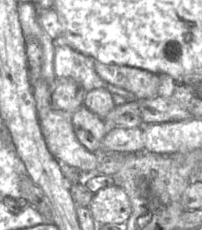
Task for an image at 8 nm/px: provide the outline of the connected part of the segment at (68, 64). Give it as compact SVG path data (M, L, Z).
M62 43L55 44L54 72L56 78L70 78L88 92L95 88L107 89L110 83L102 80L94 68L93 59Z

